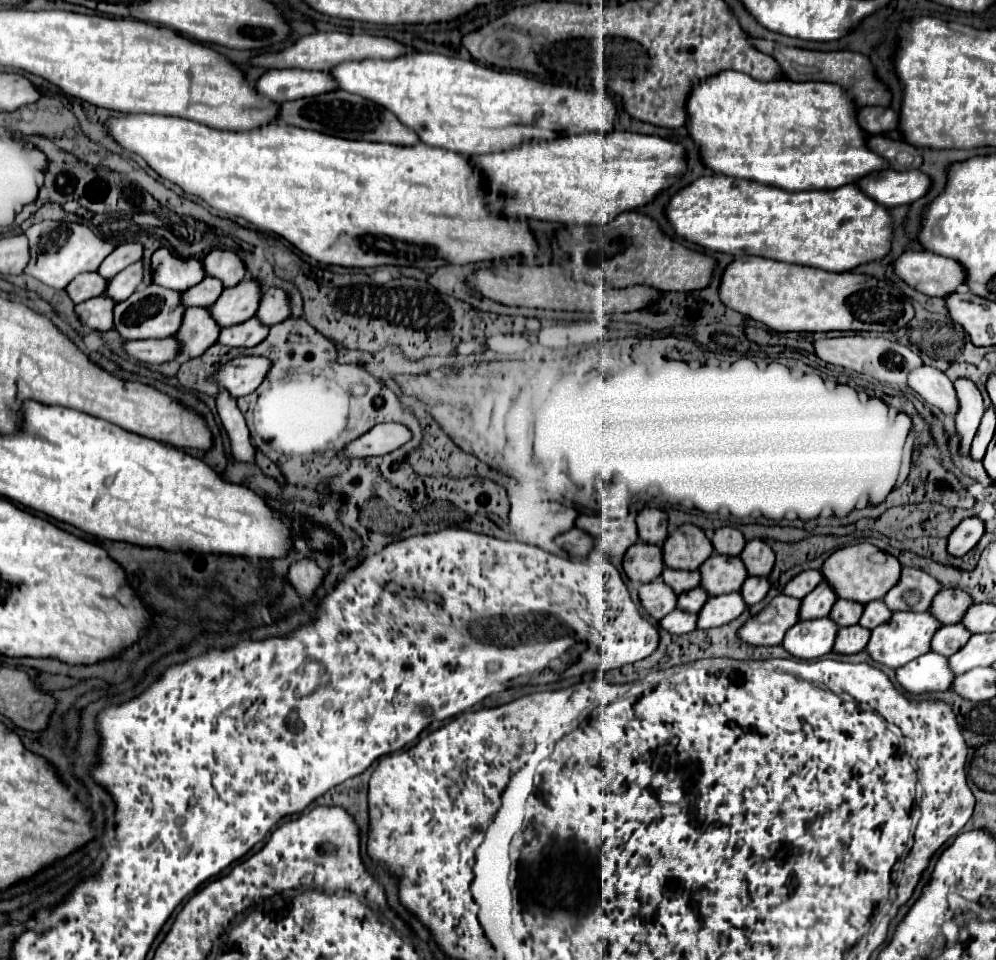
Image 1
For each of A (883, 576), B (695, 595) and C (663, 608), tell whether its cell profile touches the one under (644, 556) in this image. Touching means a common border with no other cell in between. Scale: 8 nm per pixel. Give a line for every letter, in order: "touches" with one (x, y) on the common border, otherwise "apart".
A: apart
B: apart
C: touches (649, 581)

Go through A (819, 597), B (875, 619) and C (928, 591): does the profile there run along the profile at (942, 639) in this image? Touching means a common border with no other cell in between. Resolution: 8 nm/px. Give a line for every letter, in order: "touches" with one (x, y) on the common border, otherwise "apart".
A: apart
B: apart
C: apart

